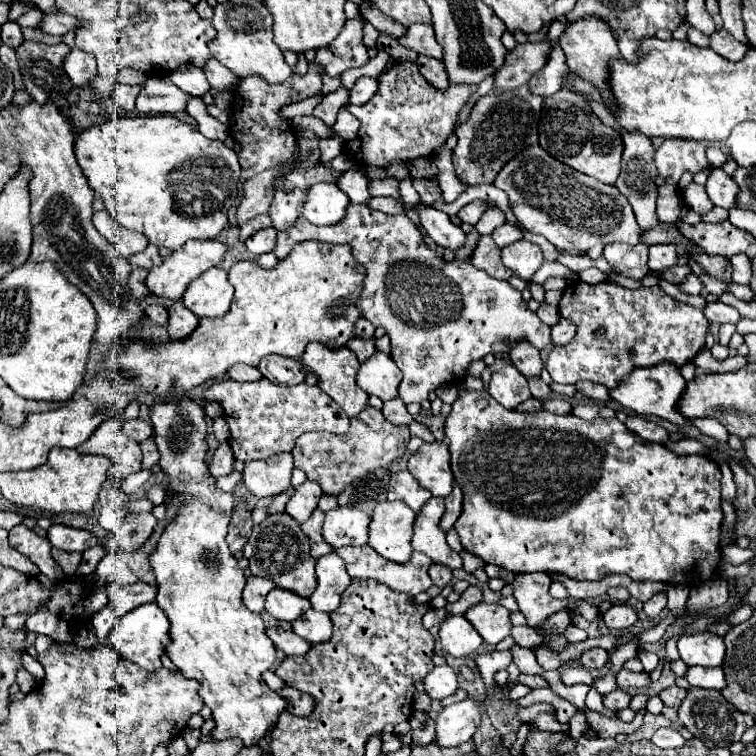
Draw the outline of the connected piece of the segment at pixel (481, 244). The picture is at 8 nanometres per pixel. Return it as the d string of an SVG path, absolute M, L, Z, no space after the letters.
M491 236L479 238L469 262L473 266L479 266L481 270L485 270L489 276L493 276L497 280L509 280L513 276L513 272L501 264L501 250L499 250L499 246L495 246Z

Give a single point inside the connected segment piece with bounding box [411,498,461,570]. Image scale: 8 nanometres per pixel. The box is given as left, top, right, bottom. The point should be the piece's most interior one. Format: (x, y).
(427, 537)

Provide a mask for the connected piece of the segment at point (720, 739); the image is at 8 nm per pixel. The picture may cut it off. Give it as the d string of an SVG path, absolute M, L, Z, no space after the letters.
M697 686L687 690L687 696L683 704L679 706L679 722L695 736L699 738L707 748L729 748L733 742L739 742L743 732L755 724L755 718L751 714L743 714L731 706L719 690L699 690Z

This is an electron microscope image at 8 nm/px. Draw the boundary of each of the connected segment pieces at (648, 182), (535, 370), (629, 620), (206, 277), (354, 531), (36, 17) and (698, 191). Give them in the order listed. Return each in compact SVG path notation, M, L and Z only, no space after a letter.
M639 132L623 134L623 146L625 146L625 150L623 150L623 166L621 166L621 174L619 174L617 182L615 182L615 186L629 200L641 230L649 230L649 228L657 226L657 222L659 222L659 218L655 214L655 200L657 200L657 186L655 186L657 170L655 170L655 162L653 162L655 148L651 146L649 138L639 134Z
M521 342L517 346L511 346L511 362L515 368L521 370L521 374L525 374L527 378L537 378L541 374L543 362L539 358L539 350L535 350L531 344Z
M619 602L619 604L613 604L605 614L605 624L609 630L627 630L629 626L633 626L637 620L639 620L639 612L629 606L627 602Z
M211 268L191 282L183 294L185 306L201 316L223 316L233 300L233 286L227 280L227 272Z
M335 508L325 514L323 540L335 550L343 546L363 546L371 516L353 508Z
M33 8L33 10L29 10L27 14L23 14L17 22L21 24L21 28L33 28L41 18L43 18L43 12L41 12L39 8Z
M691 182L691 184L689 184L687 188L683 188L681 192L683 192L683 202L685 202L685 206L691 208L691 210L695 210L697 214L707 214L707 212L713 208L713 204L711 204L711 200L709 200L709 196L707 196L707 192L705 192L703 186Z

